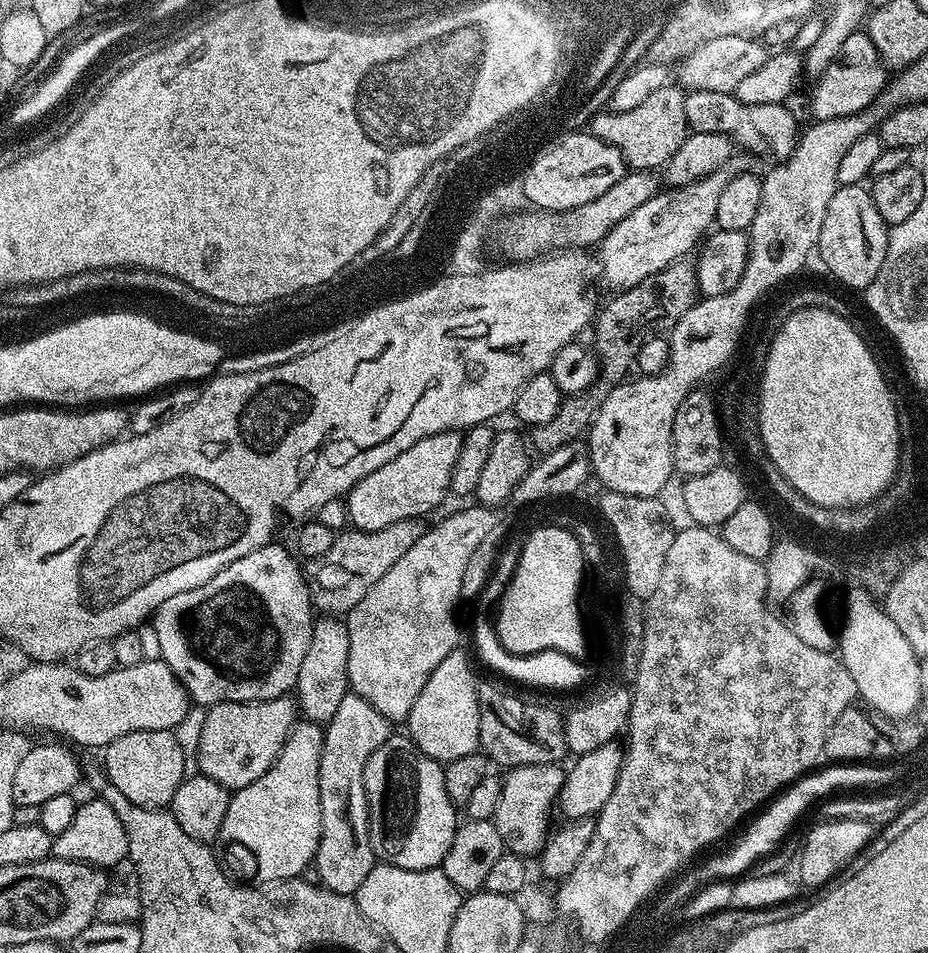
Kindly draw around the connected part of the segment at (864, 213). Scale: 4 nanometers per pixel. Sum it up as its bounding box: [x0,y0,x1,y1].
[818,184,889,290]

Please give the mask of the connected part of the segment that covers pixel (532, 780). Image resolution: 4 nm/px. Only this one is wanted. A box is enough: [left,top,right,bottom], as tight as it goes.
[492,764,566,858]

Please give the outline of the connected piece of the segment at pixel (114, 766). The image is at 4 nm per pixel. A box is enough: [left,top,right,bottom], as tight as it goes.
[102,730,186,809]

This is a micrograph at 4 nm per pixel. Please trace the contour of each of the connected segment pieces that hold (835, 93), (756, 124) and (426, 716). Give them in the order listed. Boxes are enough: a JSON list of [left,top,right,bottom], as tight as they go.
[[812,31,886,120],[685,90,798,161],[406,650,480,762]]

